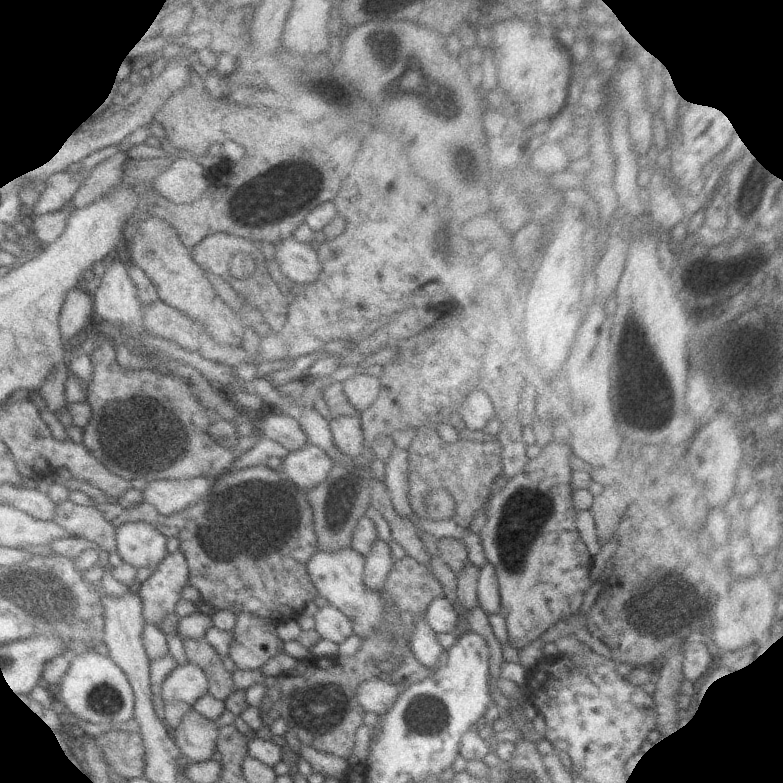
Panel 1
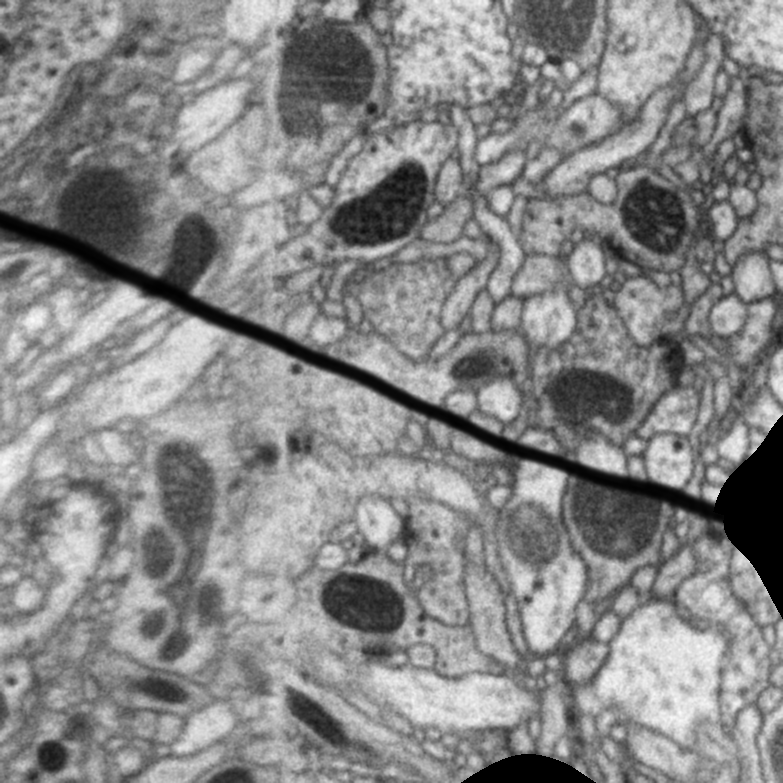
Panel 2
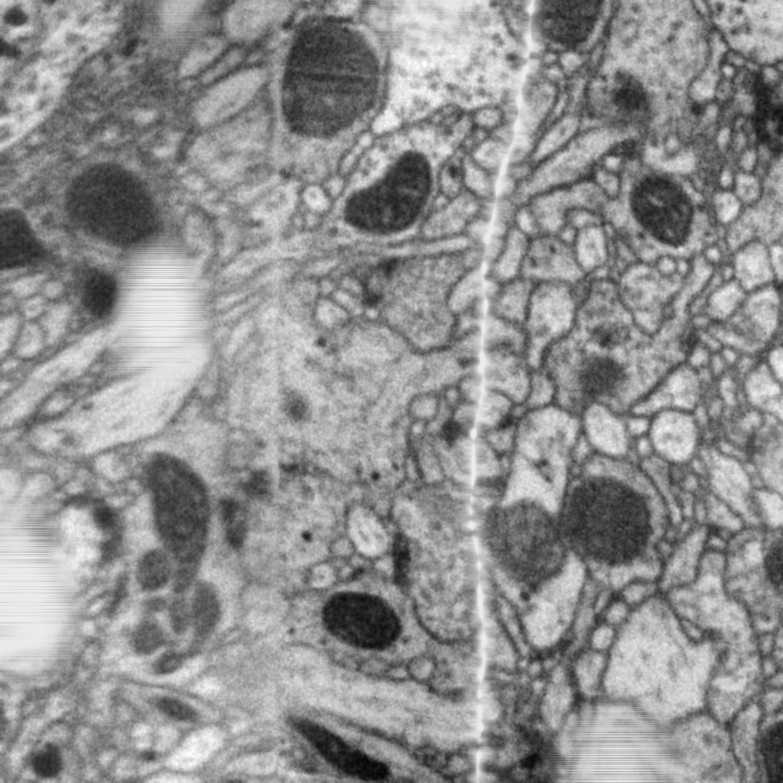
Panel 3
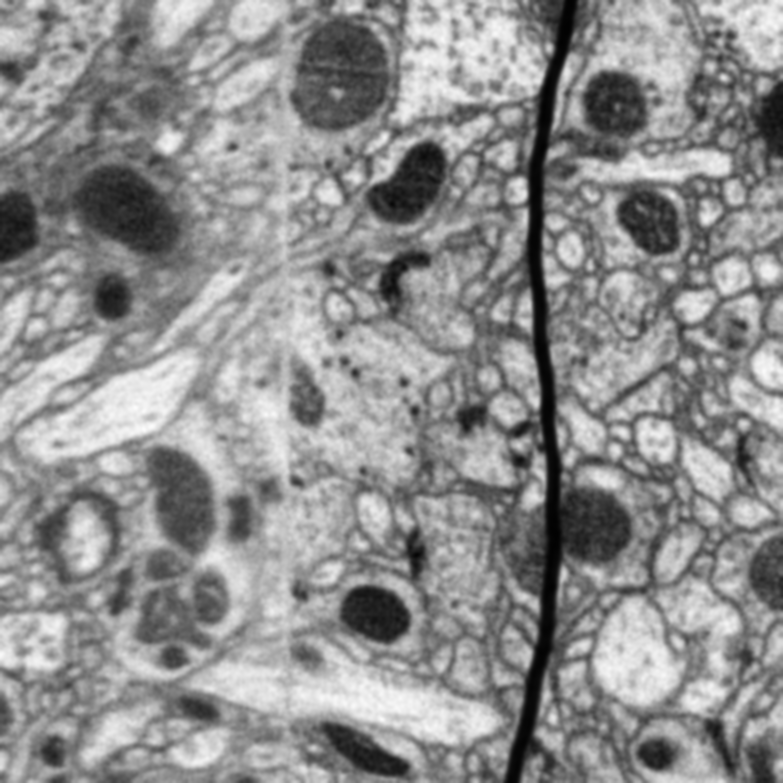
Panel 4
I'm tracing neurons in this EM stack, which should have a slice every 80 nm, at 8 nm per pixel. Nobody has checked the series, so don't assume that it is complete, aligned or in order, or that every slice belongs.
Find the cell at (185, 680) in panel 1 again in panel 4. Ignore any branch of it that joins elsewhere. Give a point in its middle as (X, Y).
(692, 307)

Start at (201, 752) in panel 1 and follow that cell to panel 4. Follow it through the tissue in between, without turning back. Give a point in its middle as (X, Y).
(732, 275)

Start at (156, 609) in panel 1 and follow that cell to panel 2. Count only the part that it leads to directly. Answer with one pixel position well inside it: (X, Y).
(677, 412)

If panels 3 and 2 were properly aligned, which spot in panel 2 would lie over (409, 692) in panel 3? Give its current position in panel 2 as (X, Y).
(413, 676)

